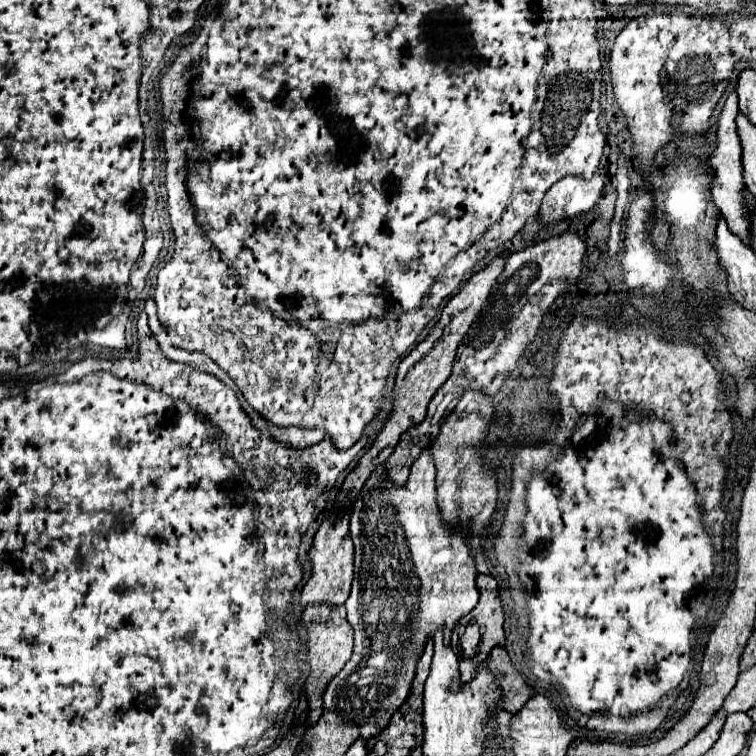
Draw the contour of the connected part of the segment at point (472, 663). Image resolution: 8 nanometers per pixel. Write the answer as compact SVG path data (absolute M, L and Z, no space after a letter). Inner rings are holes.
M462 660L460 662L460 674L462 674L462 682L470 682L476 676L476 666L482 660Z

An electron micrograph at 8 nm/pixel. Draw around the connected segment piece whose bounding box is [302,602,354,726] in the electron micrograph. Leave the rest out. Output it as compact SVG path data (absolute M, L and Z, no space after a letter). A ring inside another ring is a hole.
M328 602L324 604L308 604L304 610L304 626L306 630L312 630L312 640L308 640L308 664L312 664L312 672L308 676L308 684L304 686L304 692L308 696L310 712L308 712L308 726L314 726L322 712L324 712L324 692L328 682L344 668L348 658L352 656L352 626L346 620L346 608L344 606L332 606Z

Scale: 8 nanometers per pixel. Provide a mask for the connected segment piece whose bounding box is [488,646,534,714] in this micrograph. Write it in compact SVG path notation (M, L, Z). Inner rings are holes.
M496 646L488 656L488 668L494 674L500 690L502 690L502 710L516 714L528 698L532 698L534 690L522 680L522 676L516 672L514 664L508 658L508 652L502 646Z

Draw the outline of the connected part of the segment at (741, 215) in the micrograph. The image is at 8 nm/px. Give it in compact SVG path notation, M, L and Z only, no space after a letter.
M730 94L726 100L726 106L718 120L718 140L716 150L710 158L712 166L712 198L716 200L716 206L720 208L728 228L732 234L736 234L744 244L750 246L750 214L754 210L752 202L746 202L744 198L744 176L742 176L742 144L736 128L736 116L738 116L738 96Z

